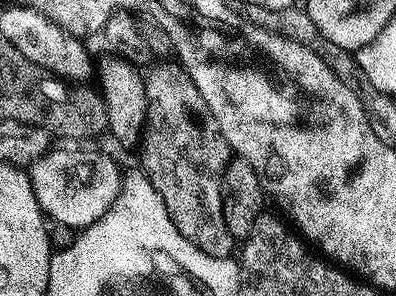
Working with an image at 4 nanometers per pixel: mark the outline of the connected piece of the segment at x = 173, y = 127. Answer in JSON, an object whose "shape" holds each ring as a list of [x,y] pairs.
{"shape":[[[157,61],[149,69],[149,75],[147,71],[144,76],[145,125],[139,140],[139,161],[145,174],[149,176],[151,185],[155,185],[155,189],[164,197],[169,215],[177,221],[179,233],[190,236],[194,243],[210,253],[232,252],[229,250],[235,246],[235,240],[225,224],[221,200],[221,182],[225,176],[225,167],[231,158],[227,137],[223,137],[199,89],[195,89],[195,81],[191,81],[180,62]]]}

